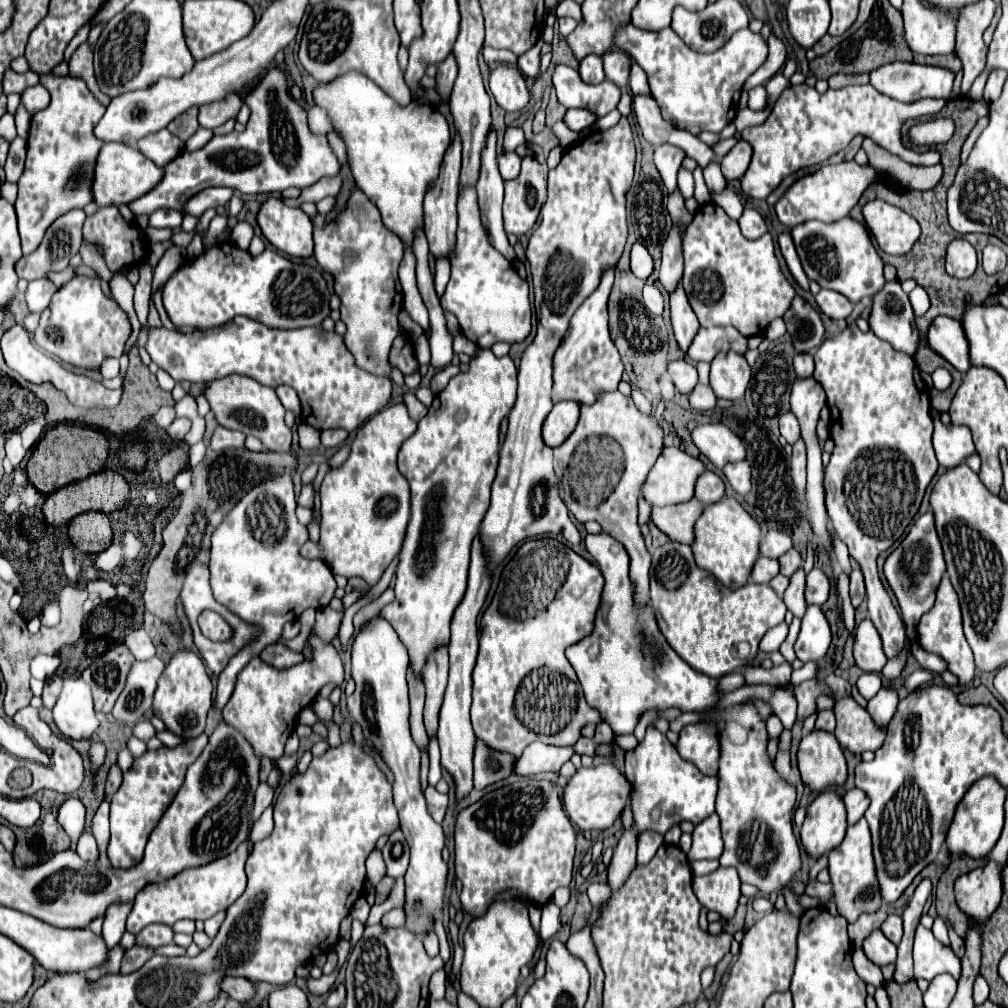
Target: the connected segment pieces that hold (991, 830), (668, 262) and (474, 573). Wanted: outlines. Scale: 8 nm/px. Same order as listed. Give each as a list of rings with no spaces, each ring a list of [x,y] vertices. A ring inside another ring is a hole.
[[[984,777],[976,781],[956,807],[952,825],[946,835],[948,853],[954,857],[968,855],[970,859],[986,857],[996,845],[1004,825],[1004,799],[1006,799],[1006,789],[994,777]]]
[[[672,225],[668,237],[662,245],[662,265],[660,265],[660,281],[666,291],[674,291],[678,279],[682,277],[682,255],[680,255],[680,239],[686,231],[686,225]]]
[[[476,537],[472,543],[472,563],[468,575],[468,589],[454,613],[452,619],[452,639],[450,639],[450,679],[448,689],[444,693],[444,703],[440,709],[440,727],[438,727],[438,743],[442,753],[442,767],[452,775],[456,787],[456,799],[462,801],[474,789],[472,783],[472,753],[474,753],[474,731],[470,725],[470,703],[472,703],[472,669],[478,653],[478,613],[484,605],[486,593],[490,587],[490,577],[486,573],[486,561],[482,553],[482,543]]]

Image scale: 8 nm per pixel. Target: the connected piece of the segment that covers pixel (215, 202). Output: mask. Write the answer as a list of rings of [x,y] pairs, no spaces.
[[[212,187],[208,191],[200,191],[198,195],[194,195],[186,205],[184,209],[194,215],[194,217],[200,217],[206,209],[212,209],[212,207],[218,207],[218,205],[226,205],[230,199],[232,199],[234,191],[232,189],[226,189],[226,187]]]

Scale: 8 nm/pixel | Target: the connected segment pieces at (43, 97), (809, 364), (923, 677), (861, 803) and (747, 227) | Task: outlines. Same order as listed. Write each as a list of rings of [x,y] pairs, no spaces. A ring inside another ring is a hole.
[[[42,85],[26,87],[20,97],[22,97],[22,105],[26,107],[26,111],[28,111],[30,115],[38,113],[40,109],[48,107],[48,103],[50,103],[50,93],[48,93]]]
[[[798,353],[794,357],[794,369],[798,377],[810,377],[814,373],[814,359],[810,353]]]
[[[918,669],[918,671],[914,671],[908,679],[906,679],[906,687],[912,691],[912,689],[916,689],[916,687],[920,687],[922,683],[928,683],[928,681],[932,681],[932,673],[930,671],[924,671],[924,669]]]
[[[852,789],[844,795],[844,805],[846,805],[846,813],[848,813],[848,825],[854,825],[864,815],[866,807],[870,805],[870,799],[866,797],[864,791]]]
[[[744,209],[742,217],[740,217],[740,229],[742,235],[748,239],[758,239],[766,233],[766,223],[762,219],[762,215],[756,209]]]

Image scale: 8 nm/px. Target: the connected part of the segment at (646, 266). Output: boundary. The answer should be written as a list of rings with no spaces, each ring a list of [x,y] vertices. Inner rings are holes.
[[[634,243],[632,253],[630,253],[630,259],[632,259],[632,263],[630,263],[632,273],[634,273],[638,279],[646,281],[646,279],[652,275],[652,271],[654,271],[654,259],[652,259],[652,255],[648,253],[648,249],[646,249],[642,243]]]

